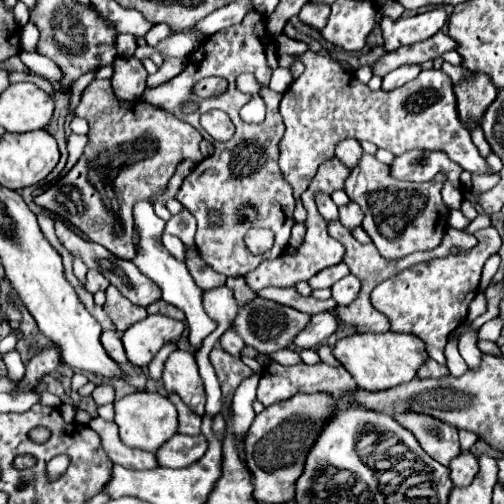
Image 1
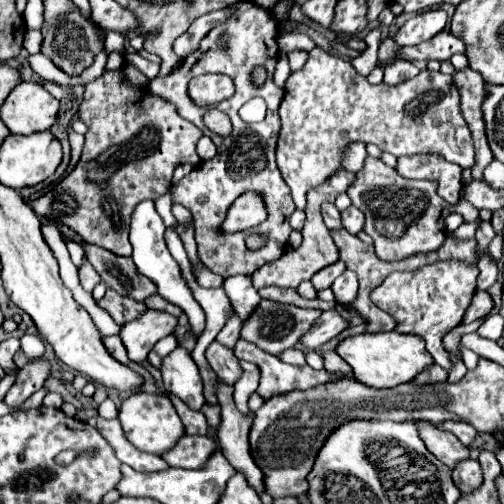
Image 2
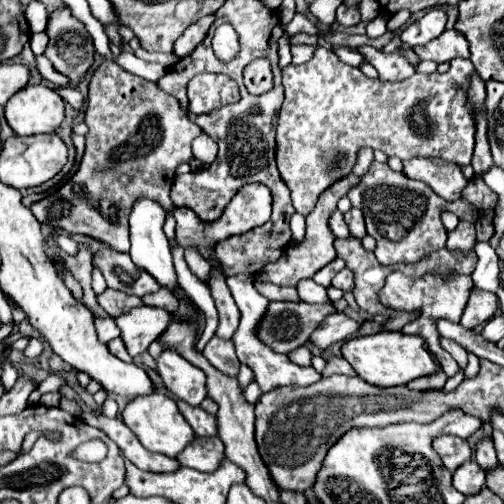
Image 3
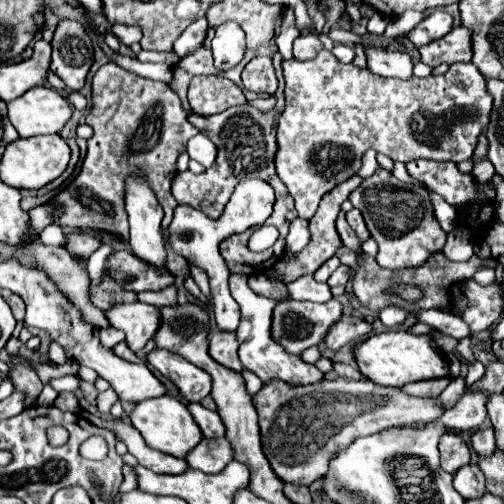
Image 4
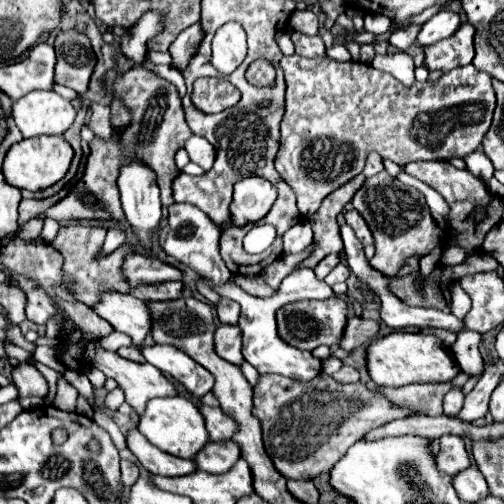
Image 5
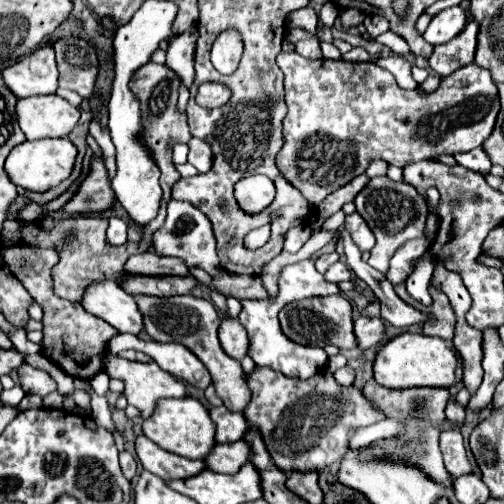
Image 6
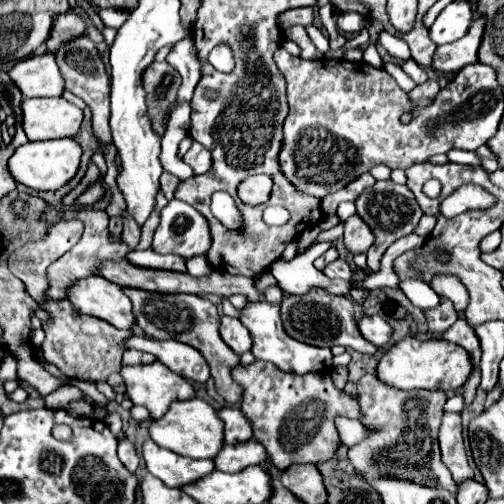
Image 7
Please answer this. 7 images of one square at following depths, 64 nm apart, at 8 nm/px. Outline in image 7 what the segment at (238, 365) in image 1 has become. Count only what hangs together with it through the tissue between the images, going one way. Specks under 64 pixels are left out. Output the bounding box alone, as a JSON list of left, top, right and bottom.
[220,316,252,354]

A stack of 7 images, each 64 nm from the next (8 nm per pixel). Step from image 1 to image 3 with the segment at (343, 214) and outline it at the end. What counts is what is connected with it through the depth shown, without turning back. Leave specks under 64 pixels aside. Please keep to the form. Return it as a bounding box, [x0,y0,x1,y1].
[344,208,366,240]

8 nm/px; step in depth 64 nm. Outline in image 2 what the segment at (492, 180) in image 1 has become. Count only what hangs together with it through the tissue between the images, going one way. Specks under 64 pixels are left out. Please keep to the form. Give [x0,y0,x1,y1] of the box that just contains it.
[440,60,492,181]

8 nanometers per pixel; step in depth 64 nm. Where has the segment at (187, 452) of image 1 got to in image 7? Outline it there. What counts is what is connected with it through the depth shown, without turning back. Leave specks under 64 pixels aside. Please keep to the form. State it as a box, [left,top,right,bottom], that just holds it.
[214,440,268,474]

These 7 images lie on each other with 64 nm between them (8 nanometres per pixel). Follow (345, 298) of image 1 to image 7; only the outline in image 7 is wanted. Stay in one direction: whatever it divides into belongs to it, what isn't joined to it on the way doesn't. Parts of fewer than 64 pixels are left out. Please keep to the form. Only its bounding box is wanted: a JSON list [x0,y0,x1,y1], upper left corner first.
[324,258,354,280]

